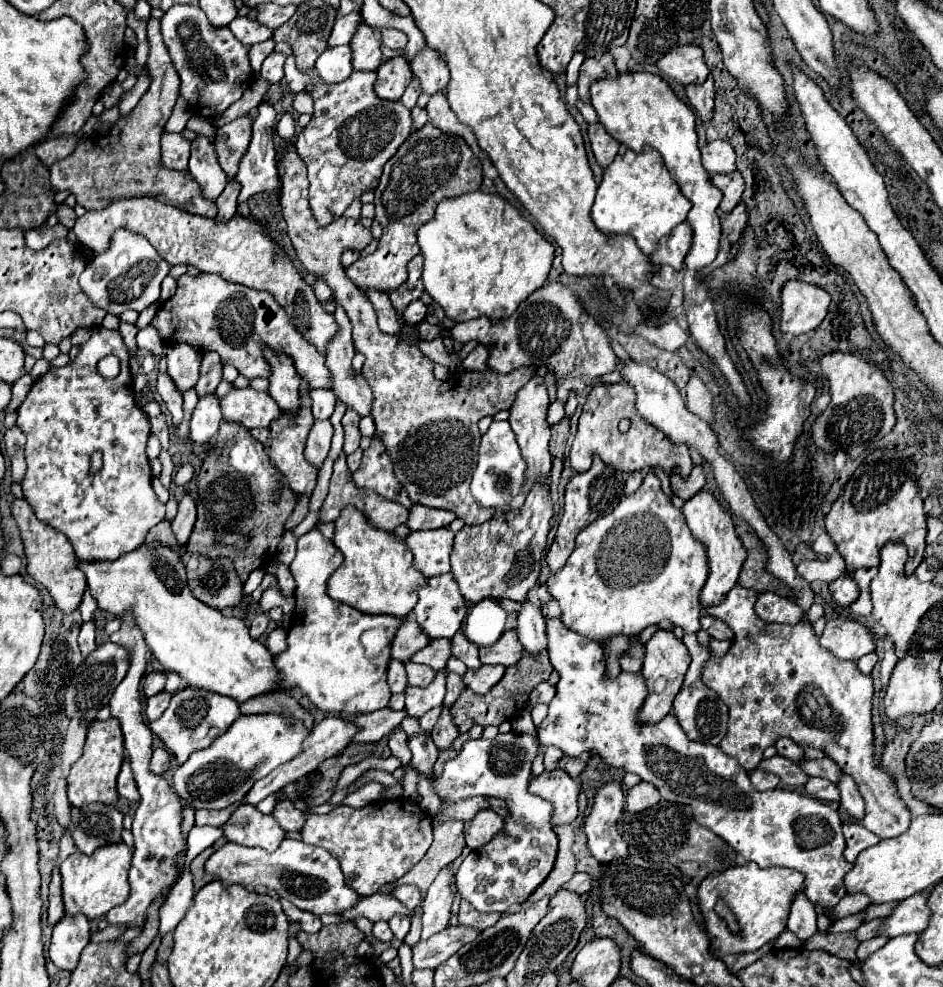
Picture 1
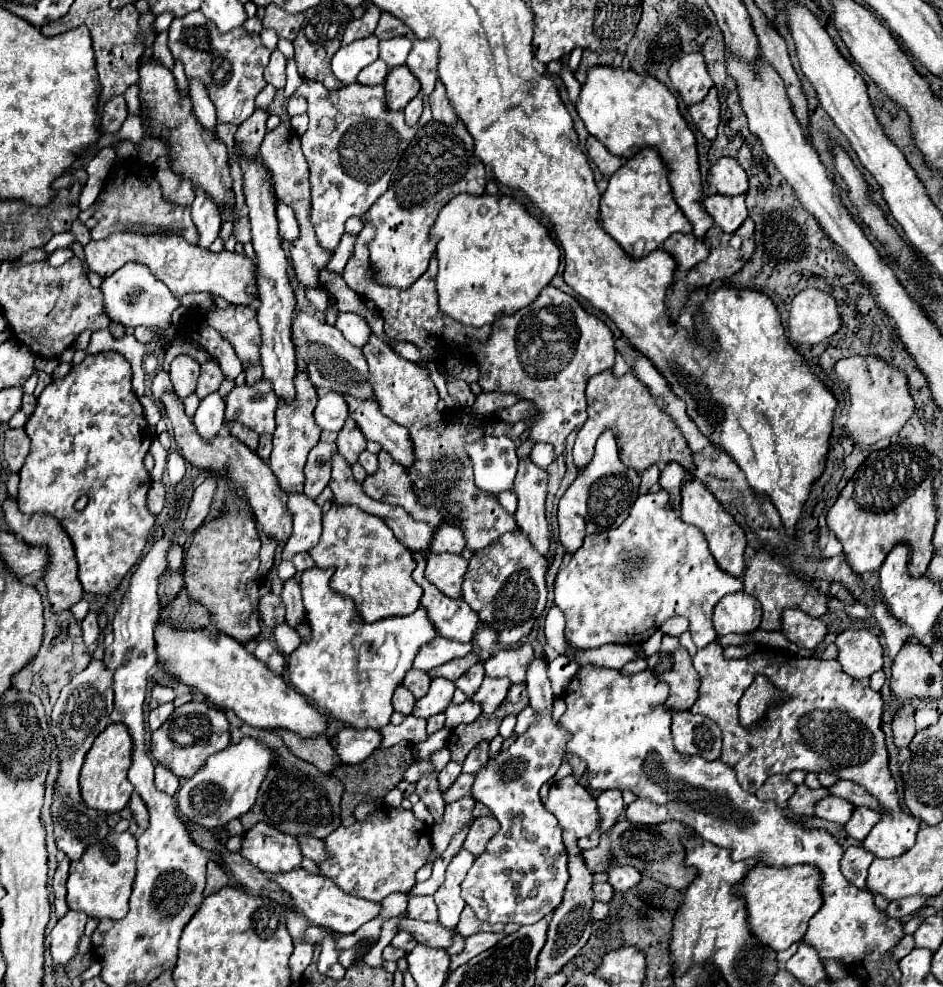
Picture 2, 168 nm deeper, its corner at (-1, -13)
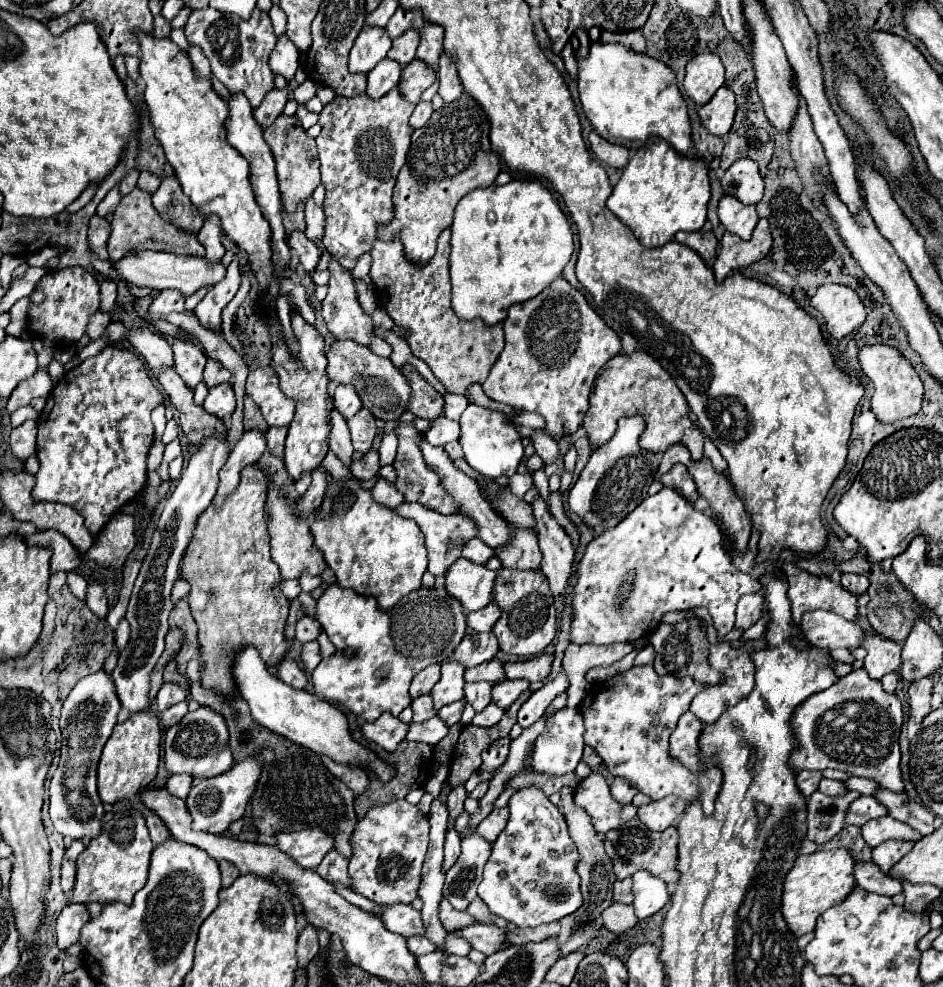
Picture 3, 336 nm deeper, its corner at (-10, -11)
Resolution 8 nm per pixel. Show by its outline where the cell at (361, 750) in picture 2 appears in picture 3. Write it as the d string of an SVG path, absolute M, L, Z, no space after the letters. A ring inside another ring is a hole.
M383 713L377 721L363 725L363 735L365 739L377 743L379 747L393 751L405 739L407 727L409 725L403 723L399 717L393 717L391 713Z

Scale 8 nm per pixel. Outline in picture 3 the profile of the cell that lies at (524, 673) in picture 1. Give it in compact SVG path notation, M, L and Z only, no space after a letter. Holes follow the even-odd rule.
M525 691L505 711L503 719L497 725L493 725L489 729L469 725L469 727L465 727L461 731L457 747L455 747L455 753L453 753L453 759L451 759L451 775L449 775L451 787L465 785L465 781L471 777L471 773L479 771L483 749L487 749L493 741L497 741L501 737L507 737L511 733L511 727L517 723L517 711L529 699L529 695L531 695L531 691Z

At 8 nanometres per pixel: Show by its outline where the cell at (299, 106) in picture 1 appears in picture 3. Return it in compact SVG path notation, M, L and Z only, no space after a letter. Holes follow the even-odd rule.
M307 79L307 81L303 81L303 83L295 89L293 97L295 97L299 103L305 103L305 101L309 101L311 97L315 97L315 91L317 91L317 83L313 83L311 79Z

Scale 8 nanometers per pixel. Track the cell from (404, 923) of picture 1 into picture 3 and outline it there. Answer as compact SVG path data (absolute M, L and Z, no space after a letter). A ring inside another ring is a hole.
M409 937L407 939L407 945L409 945L409 951L419 957L419 955L425 955L425 953L433 953L437 947L427 939L427 937Z

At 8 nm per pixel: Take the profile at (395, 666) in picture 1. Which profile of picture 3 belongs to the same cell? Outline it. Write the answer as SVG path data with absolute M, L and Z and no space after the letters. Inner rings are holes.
M421 695L421 697L417 697L417 699L411 703L411 707L413 707L413 723L423 723L423 721L427 721L427 719L431 719L431 717L437 715L437 711L433 709L431 695Z

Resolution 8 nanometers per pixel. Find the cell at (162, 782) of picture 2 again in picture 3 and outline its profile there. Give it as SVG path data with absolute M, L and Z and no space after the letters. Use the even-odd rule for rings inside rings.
M181 773L181 775L171 775L169 781L167 781L167 785L165 785L165 789L167 789L171 795L175 795L175 797L185 799L187 793L189 793L189 789L191 789L191 785L193 785L193 777Z

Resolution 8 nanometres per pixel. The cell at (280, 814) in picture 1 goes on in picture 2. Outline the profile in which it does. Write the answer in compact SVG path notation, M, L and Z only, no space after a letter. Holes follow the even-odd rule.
M298 835L296 839L298 839L298 843L300 843L300 849L302 849L302 855L304 855L304 857L308 857L308 859L312 859L312 861L316 861L316 863L324 859L326 851L324 851L324 845L322 845L320 839L316 839L316 837L312 837L312 835Z

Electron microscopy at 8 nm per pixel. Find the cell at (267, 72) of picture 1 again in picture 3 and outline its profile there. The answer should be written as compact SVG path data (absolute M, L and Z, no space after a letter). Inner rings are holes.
M281 35L277 39L277 45L269 55L269 67L273 73L283 75L287 81L295 77L295 71L299 67L299 51L287 35Z

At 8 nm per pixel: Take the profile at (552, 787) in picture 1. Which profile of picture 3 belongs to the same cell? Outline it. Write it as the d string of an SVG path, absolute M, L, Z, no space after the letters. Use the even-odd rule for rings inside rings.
M591 773L577 785L575 803L593 817L593 825L599 835L605 835L609 829L617 829L637 815L637 807L633 803L621 805L613 799L605 777L599 773Z

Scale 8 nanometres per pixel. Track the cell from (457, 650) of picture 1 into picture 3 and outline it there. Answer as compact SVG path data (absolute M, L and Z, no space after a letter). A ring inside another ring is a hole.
M487 681L467 683L465 685L465 699L471 703L475 713L481 713L491 703L491 685Z

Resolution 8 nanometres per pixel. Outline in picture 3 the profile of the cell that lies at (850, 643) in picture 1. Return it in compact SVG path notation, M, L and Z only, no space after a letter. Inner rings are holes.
M867 635L863 649L867 649L865 671L871 679L881 679L887 673L899 673L901 645L881 635Z

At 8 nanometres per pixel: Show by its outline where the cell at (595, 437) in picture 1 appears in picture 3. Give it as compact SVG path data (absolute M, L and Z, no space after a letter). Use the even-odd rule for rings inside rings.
M633 351L631 355L617 355L609 359L605 369L595 379L595 387L591 391L591 407L585 415L583 429L587 437L595 443L595 447L607 443L621 417L629 417L635 413L645 415L647 429L643 431L639 445L653 453L663 453L673 443L683 443L689 447L693 459L703 457L703 433L689 417L689 405L683 393L677 389L673 377L661 365L649 357L645 351Z

